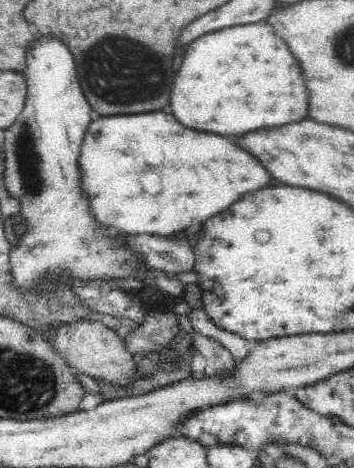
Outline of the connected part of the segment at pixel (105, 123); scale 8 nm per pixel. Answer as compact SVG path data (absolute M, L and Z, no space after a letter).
M157 111L157 113L145 113L145 115L111 115L111 117L100 117L97 120L93 120L88 128L81 142L80 156L78 159L80 188L82 193L88 197L88 212L92 215L92 218L98 221L102 227L109 227L109 229L114 229L119 233L131 235L144 233L145 235L156 235L157 237L171 239L171 237L175 237L181 231L193 227L200 227L206 219L217 215L217 213L221 213L231 203L235 203L237 199L241 199L245 193L257 191L257 189L267 187L271 183L271 179L265 173L265 169L249 153L241 151L239 147L235 147L233 143L229 143L221 135L209 135L209 133L201 133L201 131L193 131L193 129L181 127L173 119L171 113Z

